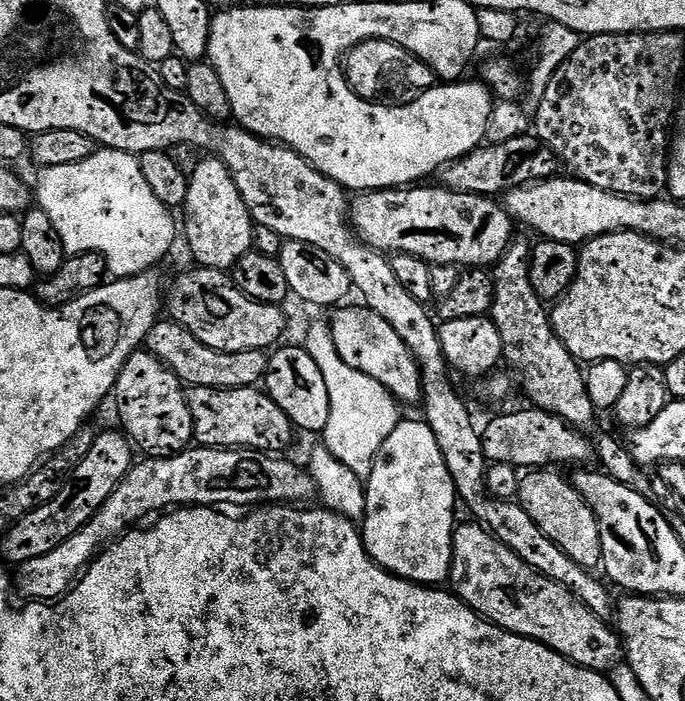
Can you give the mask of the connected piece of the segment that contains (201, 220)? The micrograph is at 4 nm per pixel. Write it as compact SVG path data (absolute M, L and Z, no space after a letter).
M220 186L220 196L212 196L206 200L200 200L200 210L192 208L196 204L190 204L190 198L186 198L182 209L182 236L188 239L188 248L192 251L192 256L196 259L195 263L201 268L219 268L221 270L231 270L246 255L247 252L253 251L252 244L252 228L254 229L254 221L250 210L246 206L246 202L242 202L242 194L238 190L238 186Z

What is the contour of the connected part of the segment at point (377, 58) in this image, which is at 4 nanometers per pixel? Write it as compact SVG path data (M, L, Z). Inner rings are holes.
M361 40L346 57L346 75L349 84L363 100L386 104L382 94L390 88L390 106L410 104L414 101L414 90L422 89L422 86L429 89L430 82L438 82L437 76L430 76L426 64L389 40Z

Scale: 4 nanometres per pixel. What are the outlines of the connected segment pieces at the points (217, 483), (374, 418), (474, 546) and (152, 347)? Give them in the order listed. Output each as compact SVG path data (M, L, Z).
M192 446L176 456L144 458L133 463L126 478L106 498L106 502L62 546L50 554L19 565L14 576L15 591L20 591L28 602L56 602L79 581L88 565L110 544L115 544L129 530L135 529L143 516L151 512L163 513L177 506L216 508L233 504L236 508L253 506L288 506L296 497L296 470L299 465L272 454L241 450L239 448L205 448Z
M327 323L312 324L308 328L308 341L306 347L310 358L318 362L318 370L322 370L324 389L330 394L330 418L322 433L322 444L347 466L354 470L358 478L368 481L376 455L382 450L382 442L394 434L400 425L402 413L396 409L396 400L393 393L385 386L379 384L374 378L346 366L334 346L331 327Z
M475 522L457 523L452 536L452 574L450 588L465 604L470 605L477 614L491 624L497 624L502 630L537 640L559 656L565 656L573 664L589 668L591 672L607 673L622 660L622 641L615 631L607 627L605 621L583 604L579 598L565 590L561 584L538 574L518 554L514 554L498 538L494 538L483 526Z
M161 318L150 330L147 351L153 352L185 385L194 388L251 388L265 379L270 367L270 356L264 350L249 352L219 352L207 348L186 326L171 318Z

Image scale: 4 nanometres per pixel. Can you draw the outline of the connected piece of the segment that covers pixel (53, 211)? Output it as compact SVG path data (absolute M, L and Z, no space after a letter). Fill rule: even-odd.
M101 147L92 153L90 158L82 162L74 162L72 166L72 203L52 202L52 194L34 192L38 207L50 214L50 222L58 229L62 238L62 246L67 250L70 246L70 228L66 227L66 218L76 222L76 232L86 232L86 252L97 252L106 258L109 273L116 278L139 276L140 273L155 269L156 263L167 254L178 240L178 220L173 213L154 195L154 190L142 178L142 166L139 155L113 148Z

